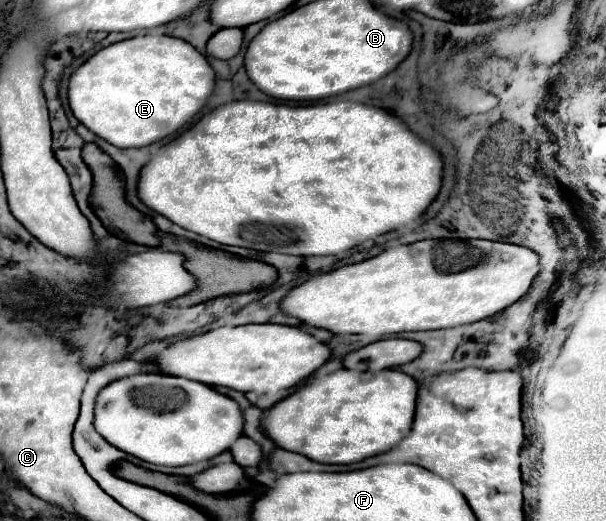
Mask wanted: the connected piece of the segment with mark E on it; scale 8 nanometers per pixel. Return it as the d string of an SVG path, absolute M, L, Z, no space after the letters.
M137 35L137 37L131 37L131 39L125 39L125 41L119 41L119 43L113 43L109 47L103 47L99 49L95 55L91 55L83 65L79 65L71 77L69 77L69 89L67 89L67 97L69 97L69 107L73 111L73 115L89 129L93 131L95 135L101 135L101 139L109 141L109 143L115 143L115 147L145 147L149 143L155 143L167 135L173 135L177 131L181 131L183 127L187 127L189 123L193 123L195 115L203 109L203 105L207 103L209 95L213 93L213 87L215 87L215 75L213 75L213 69L209 67L207 59L193 47L189 45L187 41L183 39L177 39L177 37L169 37L169 35Z

